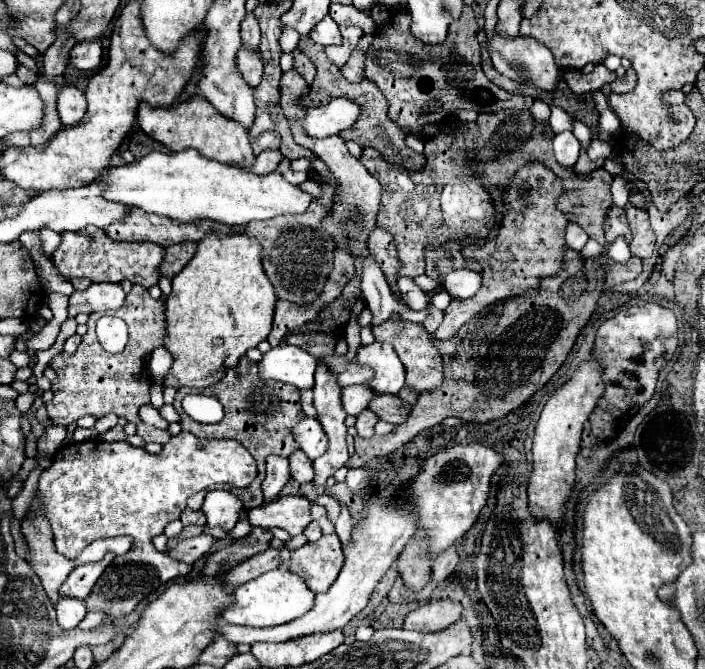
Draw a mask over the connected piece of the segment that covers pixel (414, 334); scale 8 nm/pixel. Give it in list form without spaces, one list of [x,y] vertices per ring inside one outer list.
[[[392,314],[392,318],[384,324],[382,330],[374,332],[374,336],[376,336],[376,340],[390,342],[394,346],[398,358],[404,362],[404,368],[406,368],[406,386],[412,386],[412,388],[418,388],[418,390],[432,390],[432,388],[442,384],[442,380],[444,380],[444,376],[442,376],[442,368],[444,368],[442,356],[434,348],[434,344],[430,342],[428,332],[422,324],[406,322],[398,314]]]

